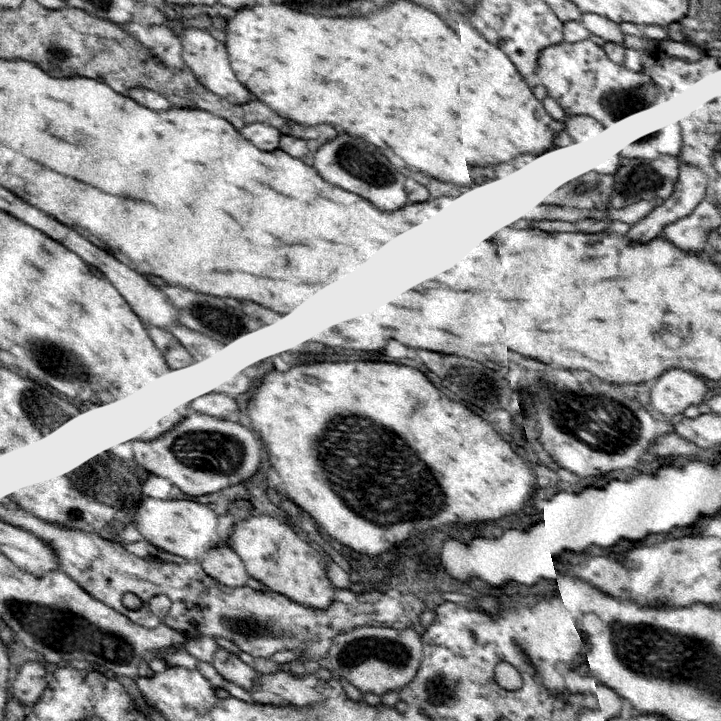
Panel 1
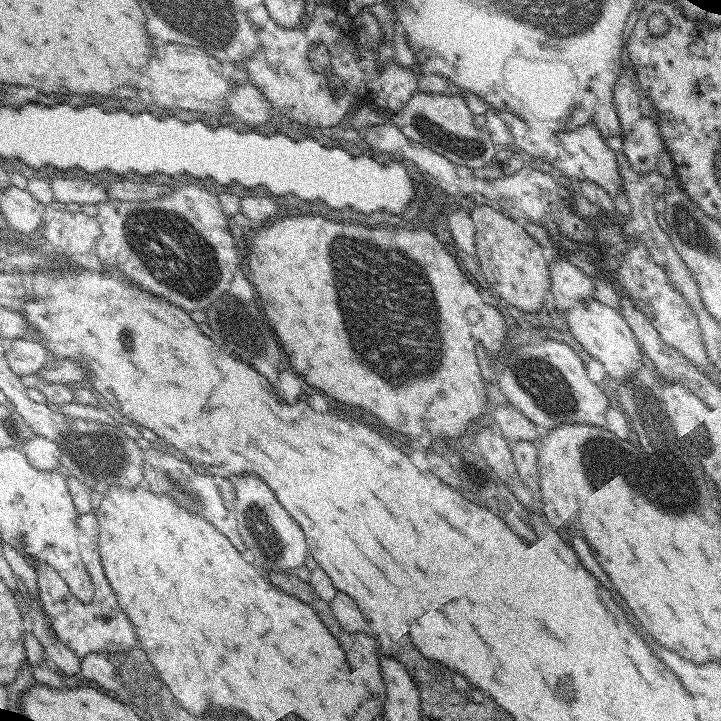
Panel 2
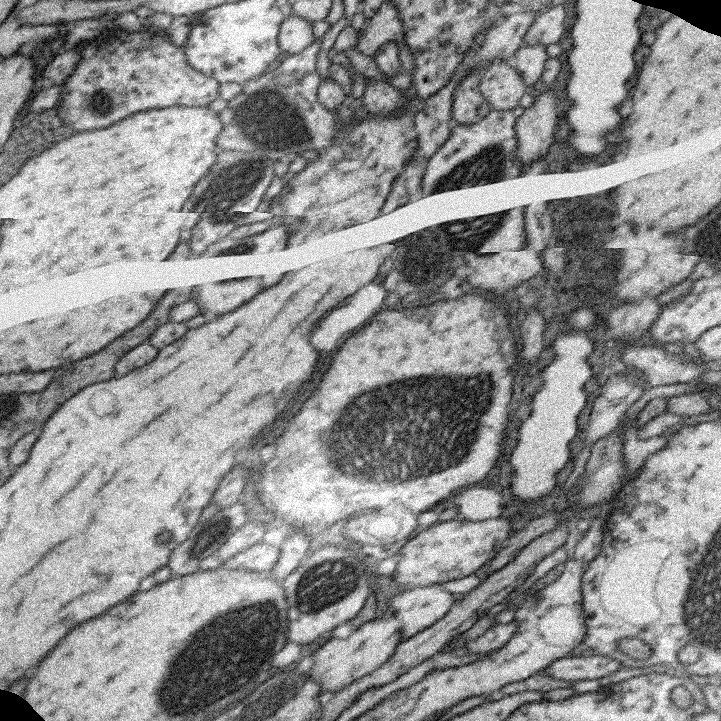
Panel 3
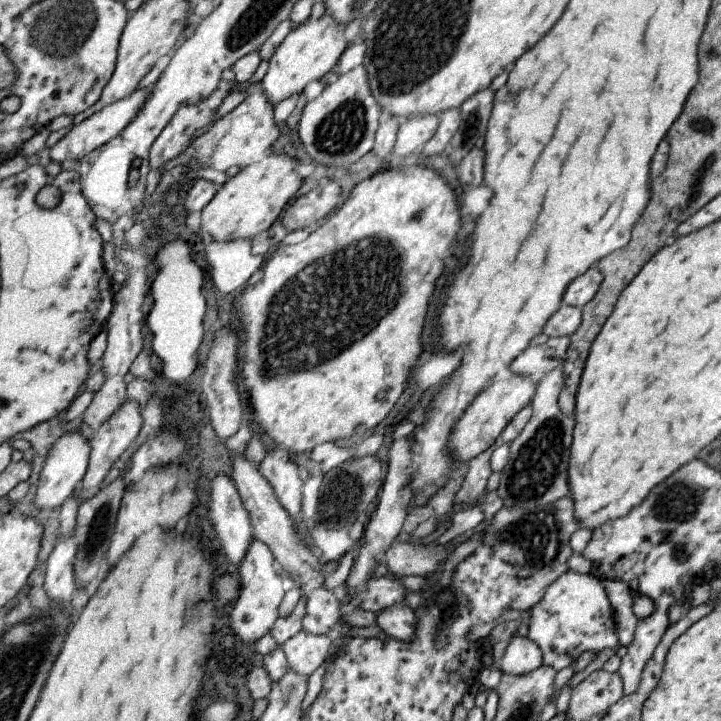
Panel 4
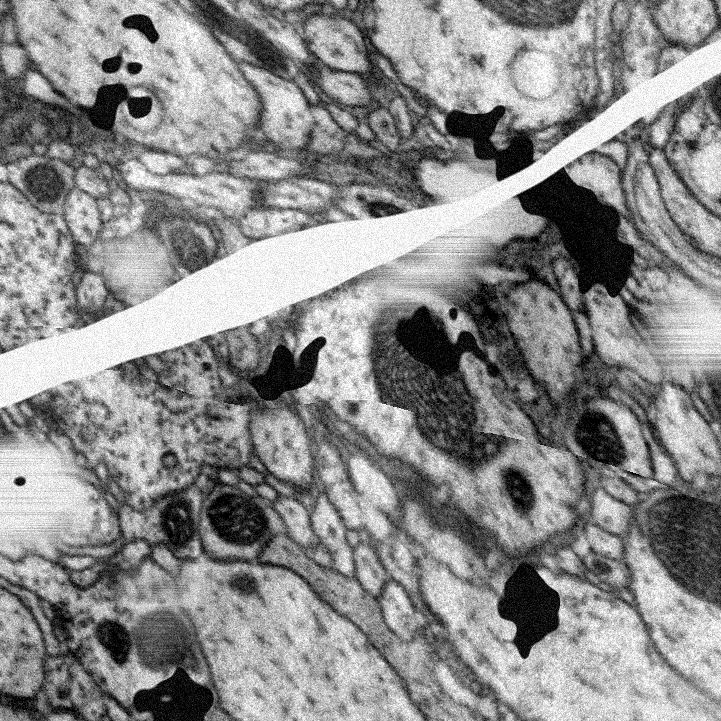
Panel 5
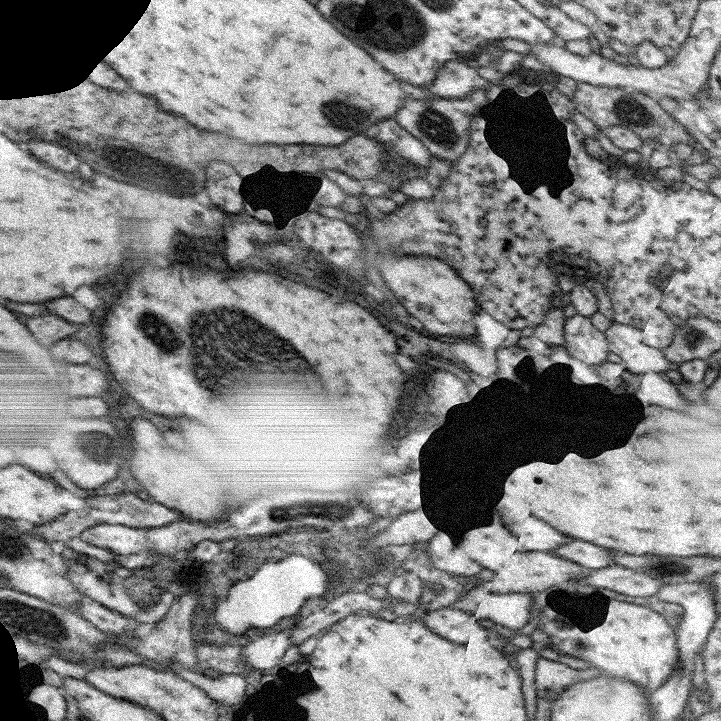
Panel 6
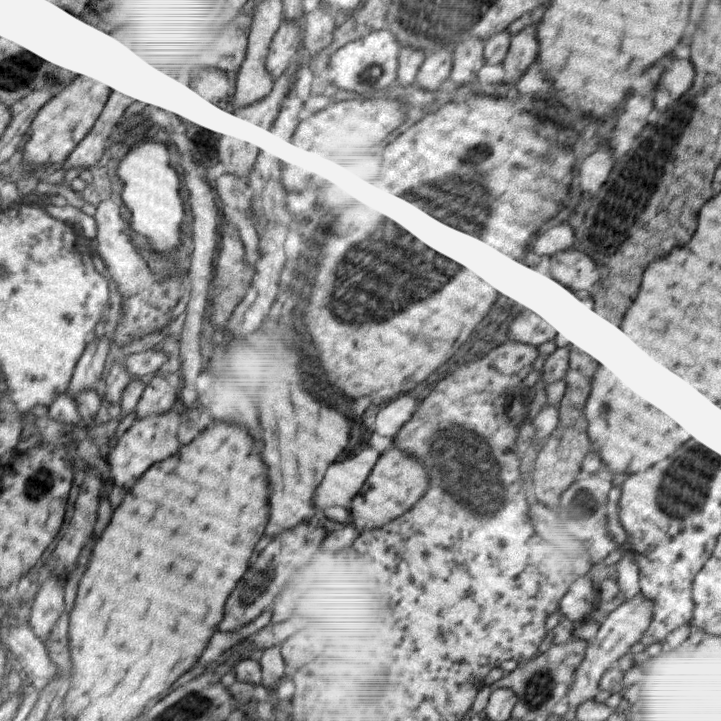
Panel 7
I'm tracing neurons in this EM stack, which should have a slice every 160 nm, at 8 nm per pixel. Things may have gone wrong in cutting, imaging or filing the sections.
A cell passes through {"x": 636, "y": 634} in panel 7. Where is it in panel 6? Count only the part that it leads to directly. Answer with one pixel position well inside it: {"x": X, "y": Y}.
{"x": 686, "y": 77}

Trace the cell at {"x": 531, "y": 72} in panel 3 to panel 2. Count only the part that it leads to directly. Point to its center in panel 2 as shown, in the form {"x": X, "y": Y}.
{"x": 24, "y": 214}

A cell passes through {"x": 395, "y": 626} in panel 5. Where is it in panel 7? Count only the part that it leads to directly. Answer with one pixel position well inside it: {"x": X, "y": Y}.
{"x": 571, "y": 269}

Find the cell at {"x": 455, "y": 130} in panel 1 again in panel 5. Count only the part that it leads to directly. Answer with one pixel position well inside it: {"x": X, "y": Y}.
{"x": 295, "y": 672}

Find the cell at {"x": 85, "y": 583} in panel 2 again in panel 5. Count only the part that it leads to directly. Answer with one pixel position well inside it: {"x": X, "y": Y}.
{"x": 82, "y": 518}

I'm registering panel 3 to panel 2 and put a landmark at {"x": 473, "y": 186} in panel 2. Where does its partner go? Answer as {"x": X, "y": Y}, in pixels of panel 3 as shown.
{"x": 549, "y": 508}

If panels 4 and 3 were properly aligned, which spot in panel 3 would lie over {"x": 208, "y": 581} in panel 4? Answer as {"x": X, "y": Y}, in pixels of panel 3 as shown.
{"x": 571, "y": 216}

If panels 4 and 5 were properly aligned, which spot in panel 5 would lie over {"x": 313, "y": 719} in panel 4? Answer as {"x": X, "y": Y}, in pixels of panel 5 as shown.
{"x": 5, "y": 200}

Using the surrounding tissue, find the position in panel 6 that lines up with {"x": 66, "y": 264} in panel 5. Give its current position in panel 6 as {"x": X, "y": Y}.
{"x": 627, "y": 300}

